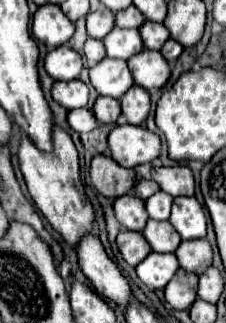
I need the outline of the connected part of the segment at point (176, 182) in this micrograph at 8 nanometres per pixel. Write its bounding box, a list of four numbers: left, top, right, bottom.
[152,166,194,196]

